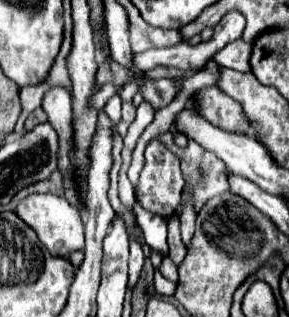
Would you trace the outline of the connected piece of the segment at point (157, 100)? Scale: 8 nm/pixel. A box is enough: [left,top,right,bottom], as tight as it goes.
[140,80,178,110]

